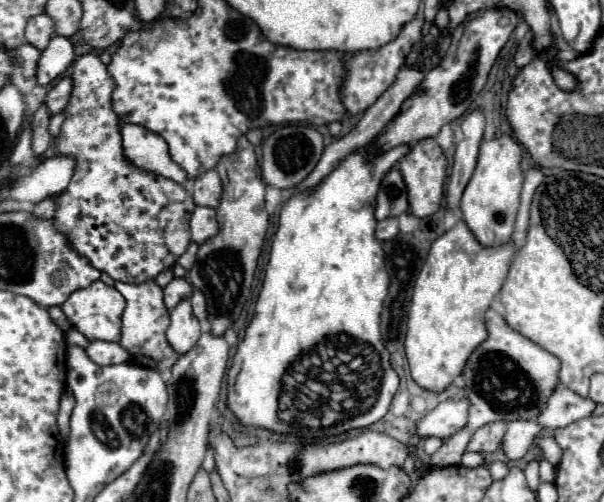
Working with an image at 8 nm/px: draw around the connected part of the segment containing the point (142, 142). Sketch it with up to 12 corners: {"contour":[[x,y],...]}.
{"contour":[[122,124],[124,156],[136,168],[178,184],[186,172],[172,162],[158,134]]}

